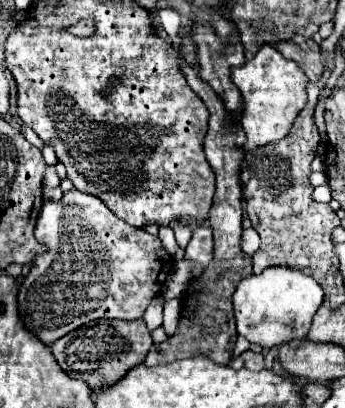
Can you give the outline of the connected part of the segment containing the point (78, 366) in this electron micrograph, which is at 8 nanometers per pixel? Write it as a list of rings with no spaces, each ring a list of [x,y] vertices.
[[[99,319],[97,323],[83,325],[69,335],[57,339],[51,345],[51,353],[59,367],[73,379],[83,379],[91,389],[111,387],[121,381],[129,369],[141,365],[145,355],[153,345],[151,331],[143,319],[119,321],[119,319]]]

